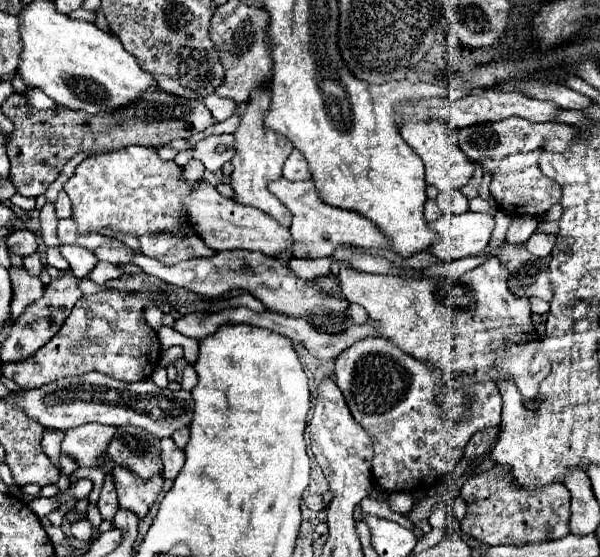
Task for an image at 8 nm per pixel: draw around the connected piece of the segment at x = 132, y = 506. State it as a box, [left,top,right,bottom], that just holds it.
[113,467,163,519]

